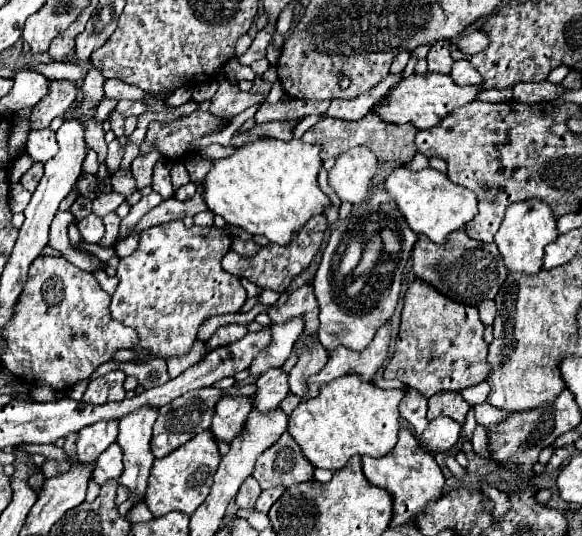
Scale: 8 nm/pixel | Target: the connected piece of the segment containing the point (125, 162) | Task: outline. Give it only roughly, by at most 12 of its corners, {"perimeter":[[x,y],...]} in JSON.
{"perimeter":[[126,136],[117,138],[124,148],[121,169],[131,166],[140,147]]}

